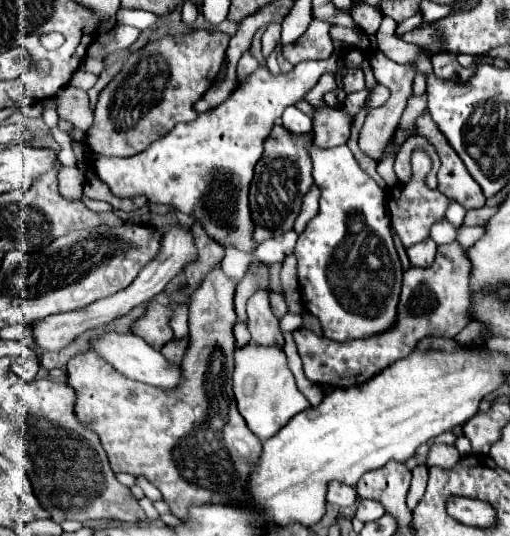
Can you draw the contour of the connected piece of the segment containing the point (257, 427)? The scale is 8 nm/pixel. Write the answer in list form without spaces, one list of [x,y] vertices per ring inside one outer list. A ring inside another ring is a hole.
[[[245,347],[235,351],[235,373],[233,373],[233,391],[237,399],[239,413],[243,415],[247,427],[261,441],[275,435],[289,419],[305,409],[311,403],[297,389],[293,373],[287,367],[287,357],[283,351],[267,347]]]

